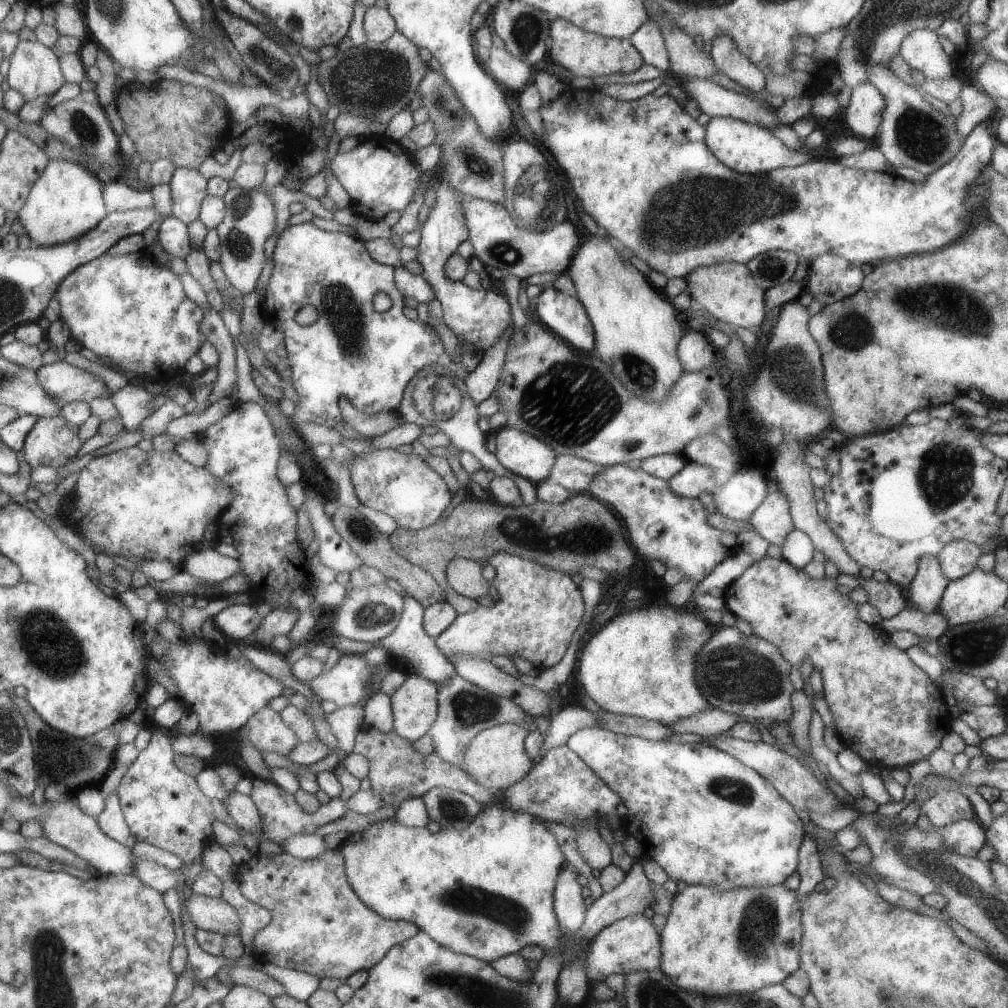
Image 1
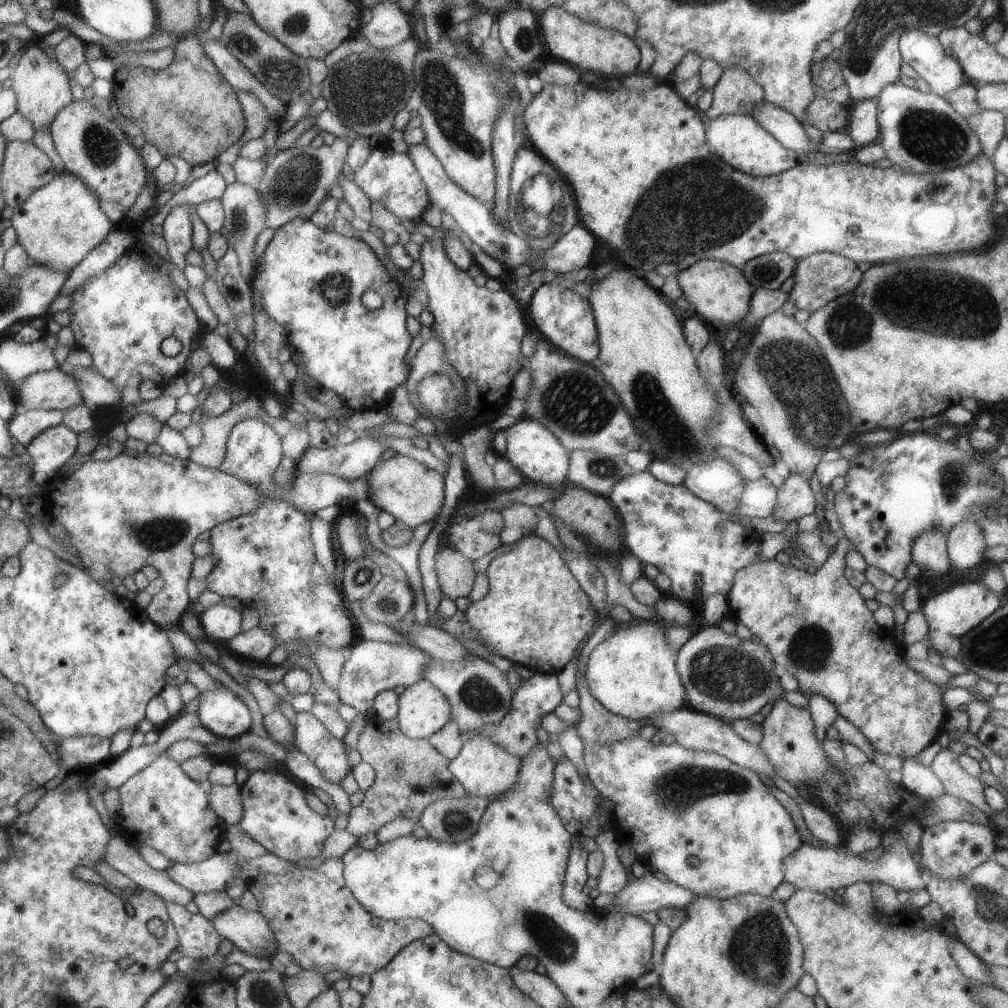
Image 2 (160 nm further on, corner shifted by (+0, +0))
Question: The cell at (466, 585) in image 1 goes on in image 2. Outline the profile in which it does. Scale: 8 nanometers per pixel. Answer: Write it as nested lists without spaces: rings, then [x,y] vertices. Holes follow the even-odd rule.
[[[441,546],[434,559],[435,574],[442,596],[450,599],[467,597],[475,576],[472,562],[449,546]]]

